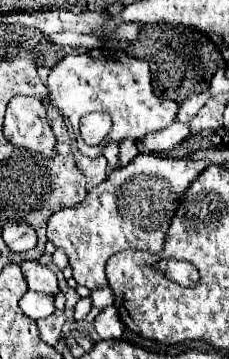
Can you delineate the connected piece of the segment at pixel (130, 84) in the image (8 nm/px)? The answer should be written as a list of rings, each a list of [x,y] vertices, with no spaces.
[[[90,49],[80,55],[66,55],[52,67],[48,77],[48,91],[50,91],[50,101],[62,111],[66,119],[70,119],[76,133],[78,149],[88,157],[100,155],[105,146],[104,143],[100,143],[92,147],[82,139],[78,125],[82,115],[86,113],[92,113],[92,111],[110,113],[112,129],[105,140],[106,144],[122,141],[126,137],[138,141],[152,131],[166,129],[176,119],[176,113],[178,113],[176,101],[160,99],[154,95],[150,85],[148,63],[126,55],[124,51],[114,51],[114,57],[106,49]]]

